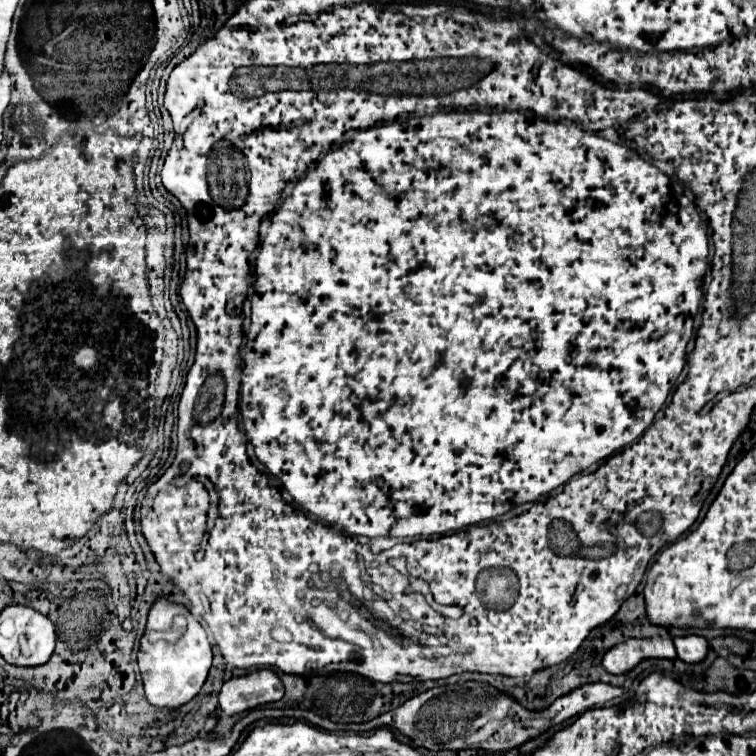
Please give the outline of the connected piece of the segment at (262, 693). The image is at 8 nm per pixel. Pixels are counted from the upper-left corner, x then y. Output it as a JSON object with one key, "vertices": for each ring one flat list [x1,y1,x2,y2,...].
{"vertices":[[256,670,244,676,230,678,220,690,220,708,232,716,284,696,284,686,274,670]]}

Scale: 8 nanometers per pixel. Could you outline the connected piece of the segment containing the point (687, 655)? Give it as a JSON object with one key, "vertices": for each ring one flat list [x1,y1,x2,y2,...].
{"vertices":[[686,634,686,636,676,636,674,646,678,652,678,658,684,662,700,662,706,656,708,642,702,636,696,634]]}

